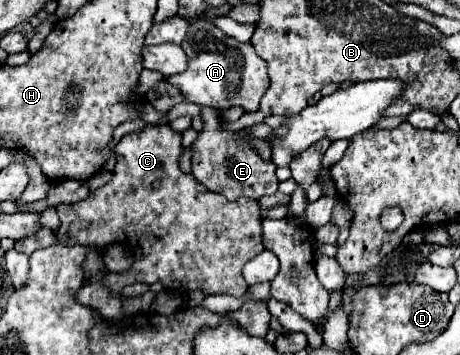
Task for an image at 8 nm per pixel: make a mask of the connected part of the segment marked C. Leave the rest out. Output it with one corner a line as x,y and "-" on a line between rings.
168,124
144,126
138,132
126,134
114,148
118,158
112,180
88,194
86,200
76,204
58,204
60,228
58,238
66,244
84,244
104,248
110,242
126,246
134,256
132,270
124,274
106,276
110,290
122,292
124,286
136,282
154,284
162,282
170,290
192,292
204,290
206,294
230,294
244,296
248,290
246,280
242,278
242,266
264,250
262,246
262,220
260,206
256,200
236,200
228,202
224,196
218,196
202,184
198,184
190,174
184,174
178,168
178,158
182,154
182,136
174,132

